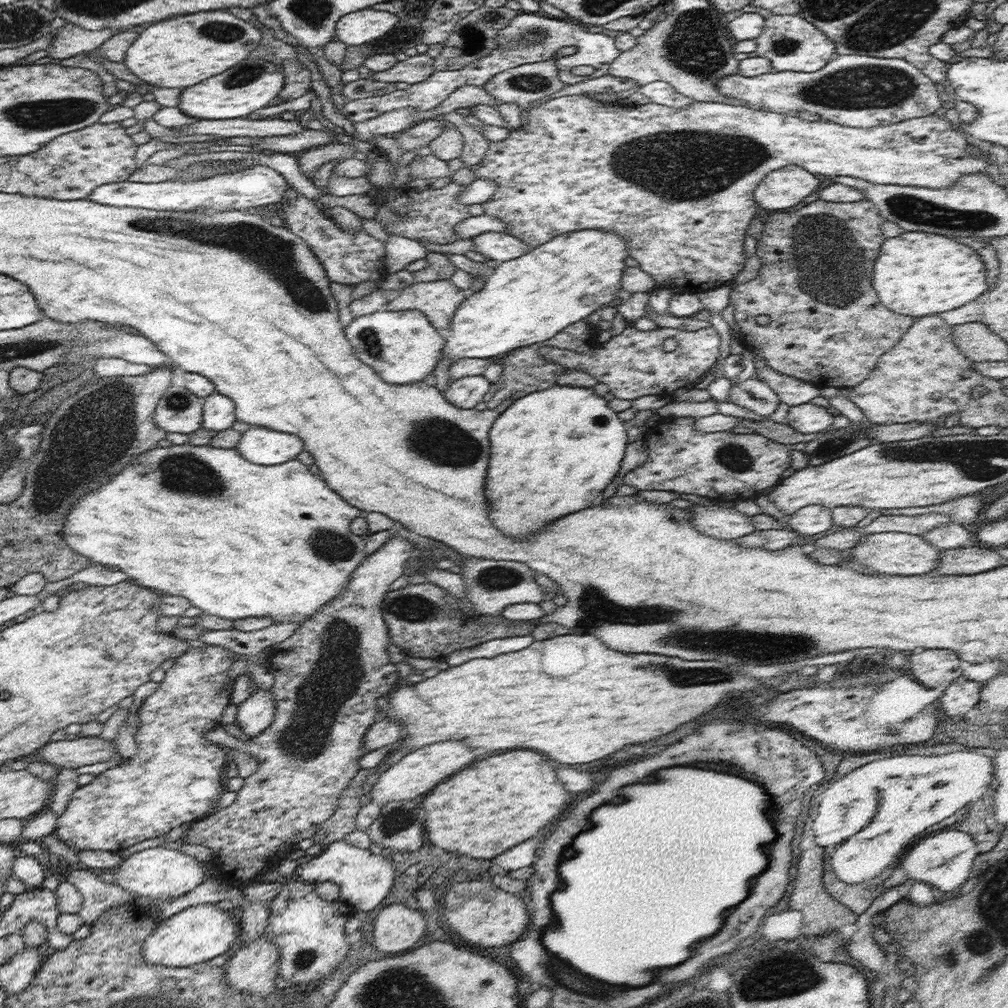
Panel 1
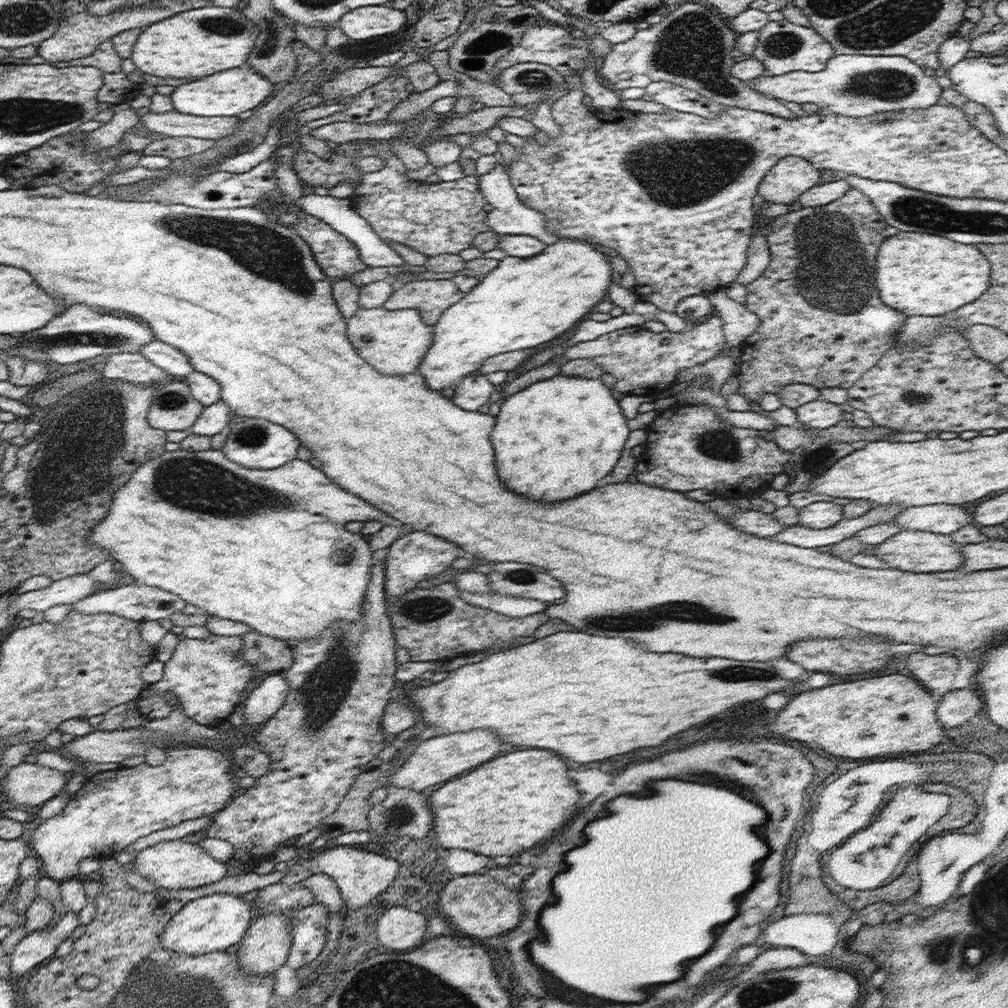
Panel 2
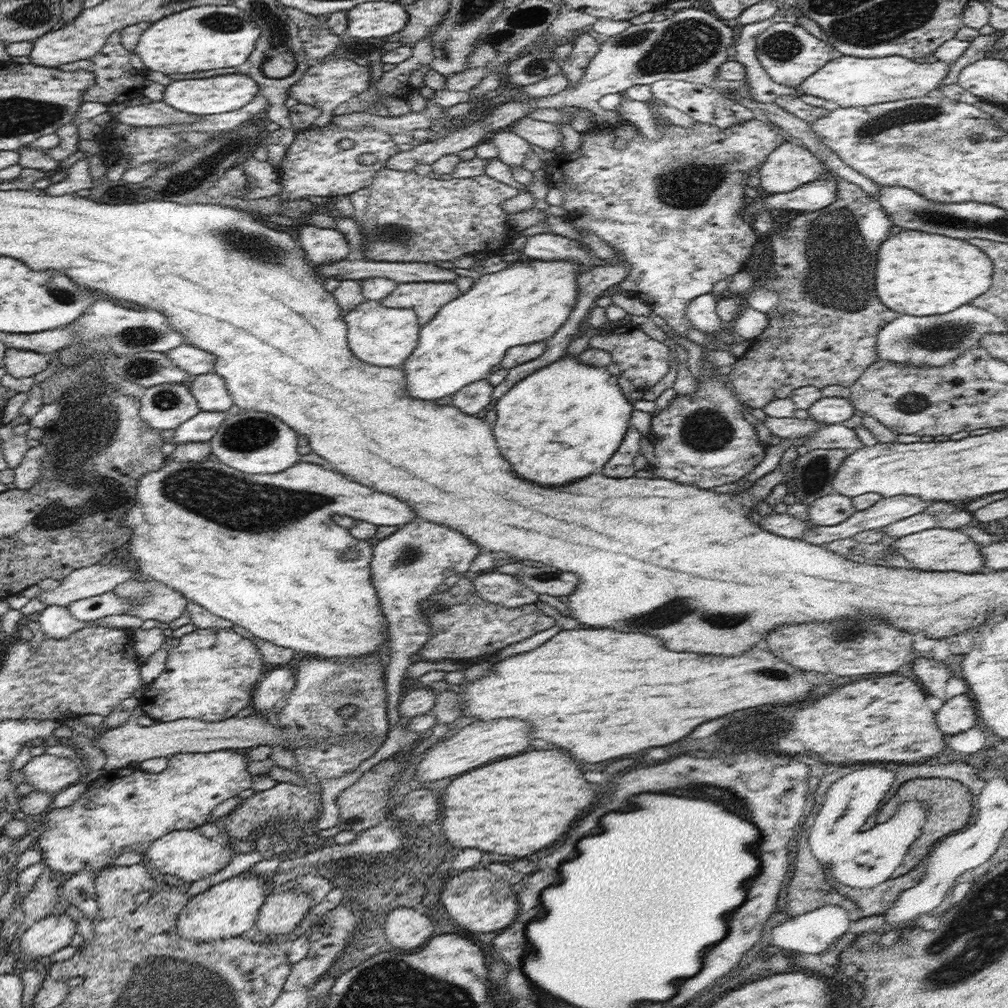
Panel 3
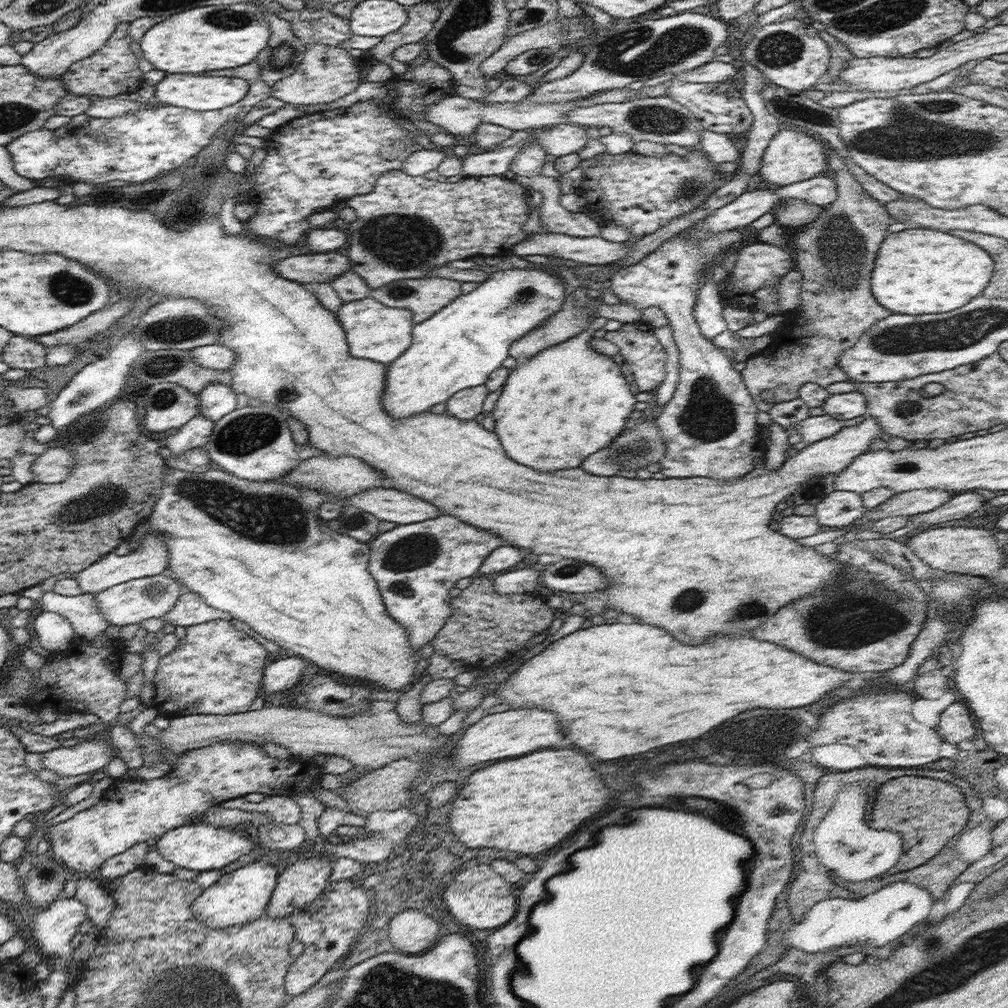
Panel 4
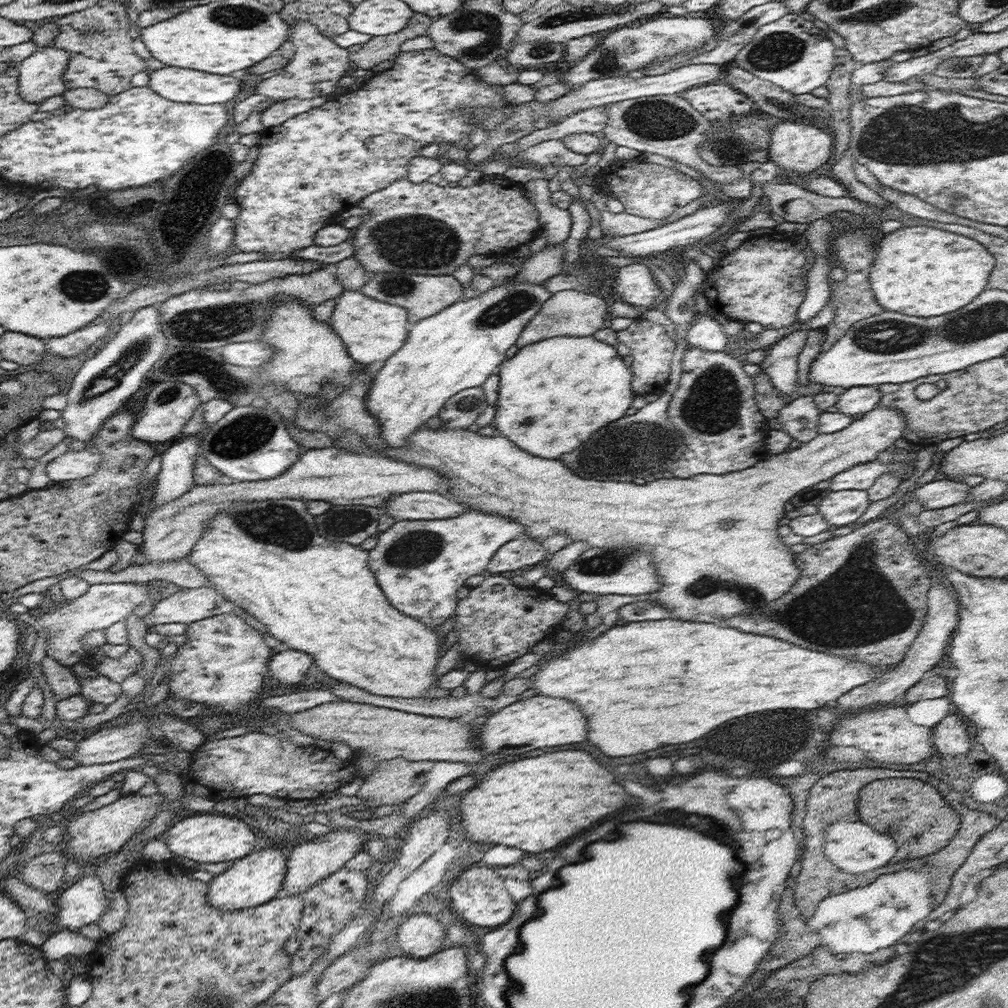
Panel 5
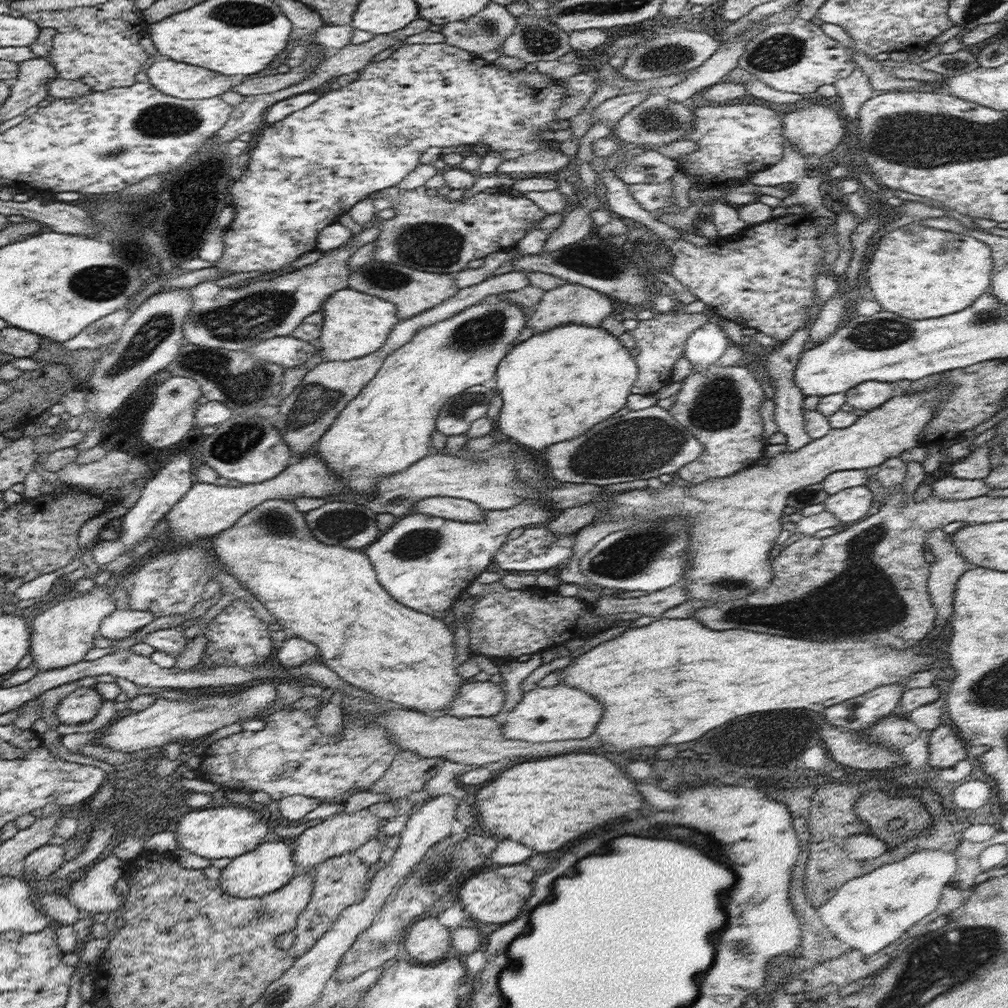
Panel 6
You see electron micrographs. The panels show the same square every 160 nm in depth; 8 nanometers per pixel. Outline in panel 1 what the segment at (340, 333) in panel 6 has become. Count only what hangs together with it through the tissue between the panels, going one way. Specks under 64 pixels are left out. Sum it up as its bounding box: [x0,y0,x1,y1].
[345,309,445,384]

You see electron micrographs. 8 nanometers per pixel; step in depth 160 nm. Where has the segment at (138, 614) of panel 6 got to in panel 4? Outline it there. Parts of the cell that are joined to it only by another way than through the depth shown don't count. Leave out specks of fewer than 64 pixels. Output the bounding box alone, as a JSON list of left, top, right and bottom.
[162,590,233,626]

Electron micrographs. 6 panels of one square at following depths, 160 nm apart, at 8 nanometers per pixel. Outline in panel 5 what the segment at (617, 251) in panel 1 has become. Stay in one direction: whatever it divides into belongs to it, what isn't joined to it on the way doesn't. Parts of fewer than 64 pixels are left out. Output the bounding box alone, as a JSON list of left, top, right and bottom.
[365,282,552,449]

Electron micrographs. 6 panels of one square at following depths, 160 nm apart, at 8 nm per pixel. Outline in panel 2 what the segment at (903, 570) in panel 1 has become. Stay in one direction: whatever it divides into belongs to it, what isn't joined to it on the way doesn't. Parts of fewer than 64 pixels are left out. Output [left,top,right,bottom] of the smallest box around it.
[876,530,963,573]

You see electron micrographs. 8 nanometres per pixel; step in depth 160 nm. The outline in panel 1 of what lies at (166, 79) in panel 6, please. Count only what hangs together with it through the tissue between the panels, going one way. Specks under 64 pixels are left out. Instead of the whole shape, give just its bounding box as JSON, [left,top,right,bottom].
[178,62,284,120]

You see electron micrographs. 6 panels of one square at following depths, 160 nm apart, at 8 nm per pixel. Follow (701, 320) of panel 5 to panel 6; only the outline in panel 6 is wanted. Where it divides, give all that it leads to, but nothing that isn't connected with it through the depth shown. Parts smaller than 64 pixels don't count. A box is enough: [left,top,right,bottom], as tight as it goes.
[684,322,730,371]

